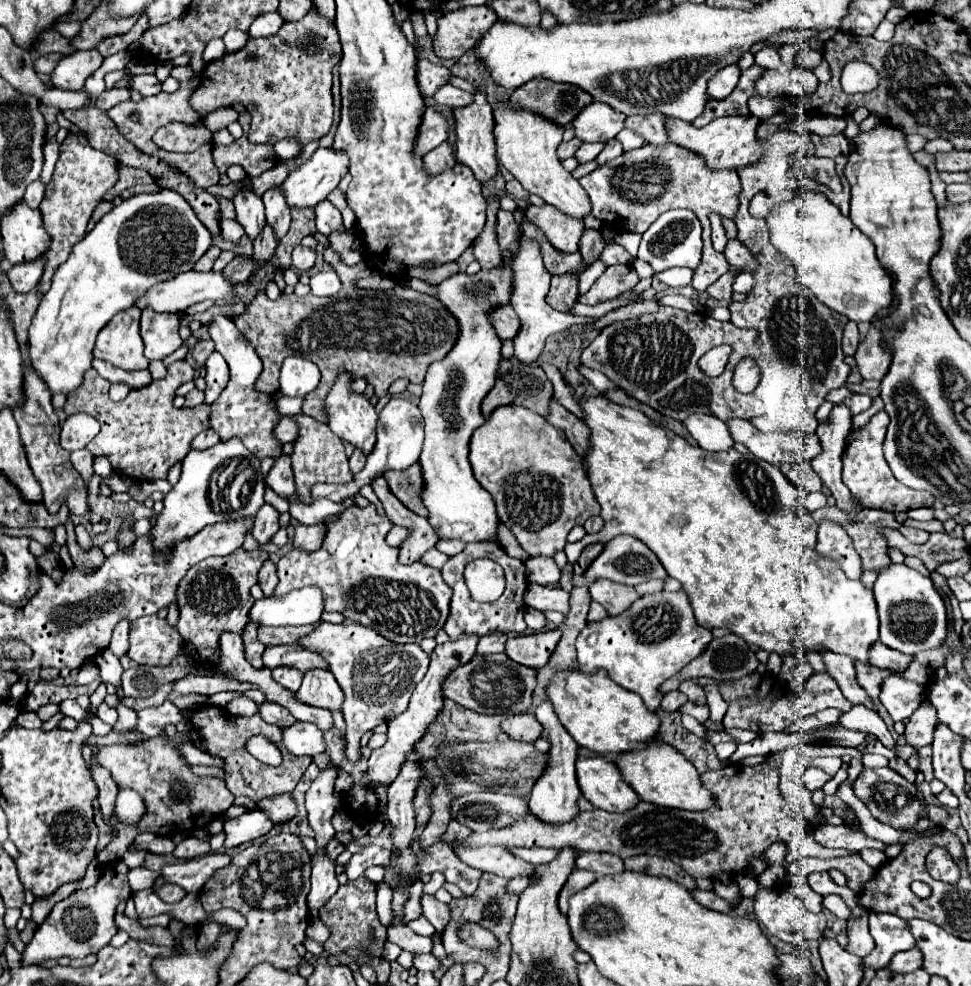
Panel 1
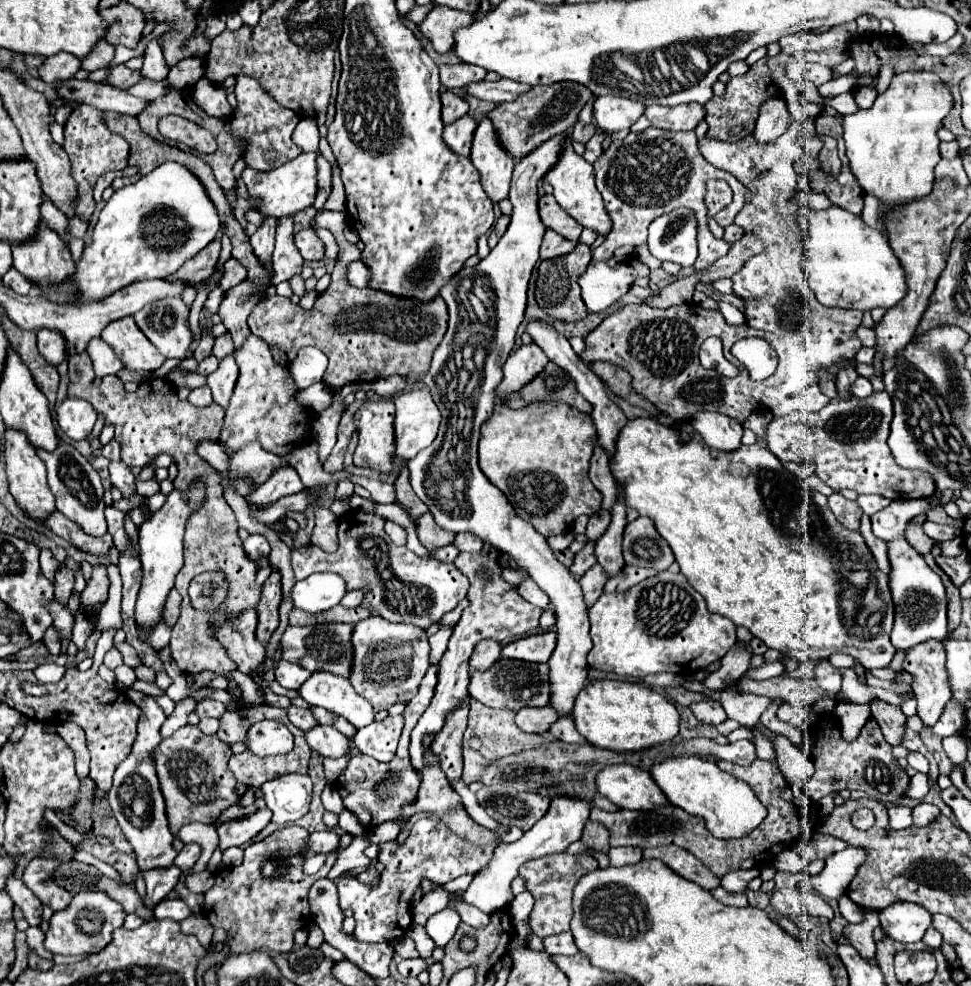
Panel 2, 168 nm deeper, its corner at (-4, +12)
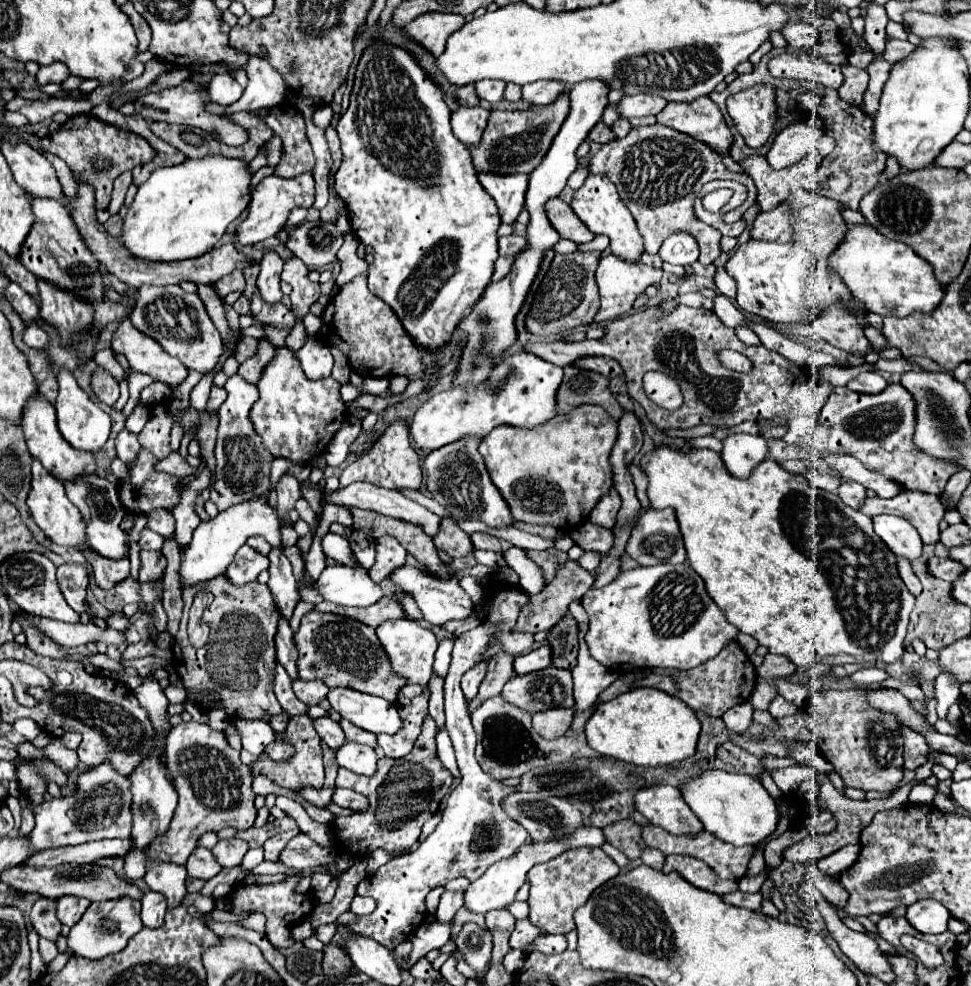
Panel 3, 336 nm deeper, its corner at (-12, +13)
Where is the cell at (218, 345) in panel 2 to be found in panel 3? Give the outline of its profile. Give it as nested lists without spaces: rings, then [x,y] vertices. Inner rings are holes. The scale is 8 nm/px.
[[[244,337],[244,339],[240,339],[240,343],[238,343],[238,349],[236,349],[234,359],[236,359],[238,363],[244,363],[246,359],[250,359],[250,355],[254,355],[256,349],[258,349],[258,339],[254,339],[254,337]]]

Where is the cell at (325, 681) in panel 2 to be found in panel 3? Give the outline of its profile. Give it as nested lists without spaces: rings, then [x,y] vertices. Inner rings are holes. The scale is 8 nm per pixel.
[[[336,687],[330,689],[328,701],[334,711],[338,711],[344,719],[364,731],[376,735],[396,735],[402,729],[402,717],[398,715],[398,707],[382,697],[358,693],[346,687]]]

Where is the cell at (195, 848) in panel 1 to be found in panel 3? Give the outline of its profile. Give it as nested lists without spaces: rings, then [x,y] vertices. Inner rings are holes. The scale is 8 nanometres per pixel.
[[[196,847],[196,851],[190,855],[190,859],[186,863],[186,869],[188,869],[190,877],[208,881],[214,875],[218,875],[222,867],[218,865],[218,861],[214,859],[214,855],[206,847]]]

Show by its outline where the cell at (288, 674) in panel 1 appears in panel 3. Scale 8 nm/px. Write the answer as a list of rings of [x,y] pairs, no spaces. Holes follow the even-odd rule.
[[[302,679],[294,681],[294,693],[306,705],[318,705],[322,699],[326,699],[328,691],[330,689],[318,681],[302,681]]]

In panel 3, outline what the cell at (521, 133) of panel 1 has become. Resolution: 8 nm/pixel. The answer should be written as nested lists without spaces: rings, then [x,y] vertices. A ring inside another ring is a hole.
[[[590,175],[586,179],[586,183],[574,193],[574,199],[572,199],[570,207],[574,209],[574,213],[582,219],[582,223],[594,235],[606,235],[610,239],[610,249],[616,257],[620,257],[624,261],[632,261],[632,263],[640,261],[640,257],[644,255],[642,235],[640,235],[640,231],[634,223],[634,217],[632,217],[630,209],[622,203],[614,183],[606,175]]]

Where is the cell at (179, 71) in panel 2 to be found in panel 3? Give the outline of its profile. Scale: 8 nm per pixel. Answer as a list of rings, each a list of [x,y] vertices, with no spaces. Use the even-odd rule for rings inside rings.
[[[276,105],[258,111],[270,129],[282,137],[284,155],[276,165],[276,175],[292,179],[314,169],[314,153],[306,139],[306,125],[302,113],[294,105]]]

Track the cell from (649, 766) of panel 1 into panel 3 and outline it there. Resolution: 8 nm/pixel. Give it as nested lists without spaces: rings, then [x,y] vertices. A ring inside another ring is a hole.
[[[704,771],[704,775],[692,779],[684,787],[682,795],[696,817],[704,823],[704,829],[730,845],[758,845],[778,827],[778,807],[762,783],[754,777],[732,775],[726,771]]]

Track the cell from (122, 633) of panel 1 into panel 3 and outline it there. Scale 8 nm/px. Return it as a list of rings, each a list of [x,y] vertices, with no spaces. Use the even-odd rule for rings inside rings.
[[[122,429],[116,437],[116,453],[124,463],[130,463],[136,459],[140,451],[140,443],[136,439],[136,433],[130,433],[128,429]]]

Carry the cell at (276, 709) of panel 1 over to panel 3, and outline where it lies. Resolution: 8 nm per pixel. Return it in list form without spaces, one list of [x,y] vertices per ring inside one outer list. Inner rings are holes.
[[[330,717],[314,719],[314,727],[316,727],[318,735],[322,737],[322,741],[324,741],[330,749],[338,751],[338,747],[342,747],[342,743],[346,743],[346,735],[344,735],[342,727],[340,727],[336,721],[332,721]]]

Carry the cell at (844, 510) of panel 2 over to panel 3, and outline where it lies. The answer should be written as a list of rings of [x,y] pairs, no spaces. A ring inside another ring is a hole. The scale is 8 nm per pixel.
[[[844,481],[838,487],[838,495],[842,497],[842,501],[846,505],[850,505],[852,509],[858,509],[864,503],[864,499],[866,499],[866,487],[856,483],[856,481]]]

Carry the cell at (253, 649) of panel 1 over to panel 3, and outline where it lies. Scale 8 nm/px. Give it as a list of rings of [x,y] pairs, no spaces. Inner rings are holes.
[[[280,619],[280,625],[278,625],[278,633],[276,633],[276,659],[288,671],[290,679],[298,677],[298,669],[296,669],[298,649],[296,649],[296,643],[292,639],[292,629],[286,623],[286,619]]]

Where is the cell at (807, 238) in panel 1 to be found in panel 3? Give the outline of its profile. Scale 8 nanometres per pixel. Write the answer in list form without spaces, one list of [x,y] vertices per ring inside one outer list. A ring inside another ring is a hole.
[[[850,225],[844,243],[830,255],[830,267],[838,271],[850,293],[860,299],[870,313],[880,317],[908,317],[914,311],[930,313],[944,295],[944,287],[934,277],[934,269],[926,259],[916,255],[902,241],[880,235],[870,225]]]

